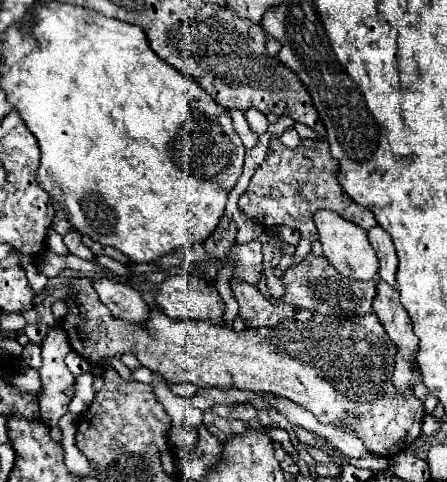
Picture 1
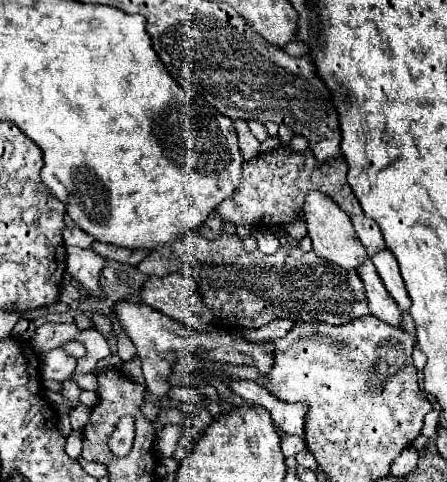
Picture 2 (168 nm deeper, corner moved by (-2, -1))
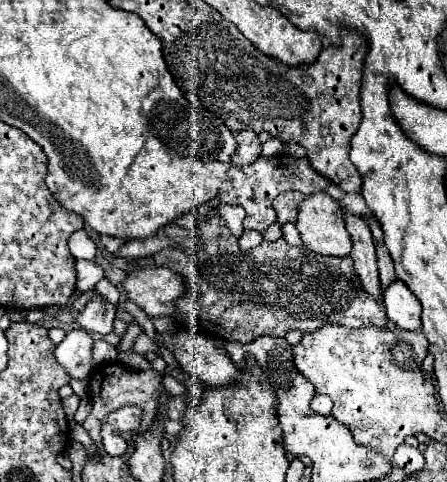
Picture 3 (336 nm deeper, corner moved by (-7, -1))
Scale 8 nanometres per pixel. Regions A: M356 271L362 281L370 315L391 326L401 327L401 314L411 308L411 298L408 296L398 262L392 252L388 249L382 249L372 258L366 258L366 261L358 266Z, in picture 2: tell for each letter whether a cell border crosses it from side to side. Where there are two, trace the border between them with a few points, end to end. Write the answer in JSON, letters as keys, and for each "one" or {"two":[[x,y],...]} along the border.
{"A":{"two":[[371,258],[375,272],[387,293],[402,312]]}}

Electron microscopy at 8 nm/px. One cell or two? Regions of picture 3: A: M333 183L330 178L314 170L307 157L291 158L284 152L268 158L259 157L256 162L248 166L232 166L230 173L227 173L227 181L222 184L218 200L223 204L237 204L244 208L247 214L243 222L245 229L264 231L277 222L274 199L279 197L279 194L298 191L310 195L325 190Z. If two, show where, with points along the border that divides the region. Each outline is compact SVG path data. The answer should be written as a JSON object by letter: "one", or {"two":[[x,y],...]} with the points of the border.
{"A":"one"}

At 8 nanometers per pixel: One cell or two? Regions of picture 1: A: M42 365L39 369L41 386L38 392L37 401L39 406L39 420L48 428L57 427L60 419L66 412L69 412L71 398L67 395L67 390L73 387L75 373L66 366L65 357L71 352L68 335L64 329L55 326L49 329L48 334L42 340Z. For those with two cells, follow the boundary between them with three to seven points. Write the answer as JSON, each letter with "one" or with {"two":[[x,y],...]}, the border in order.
{"A":"one"}

